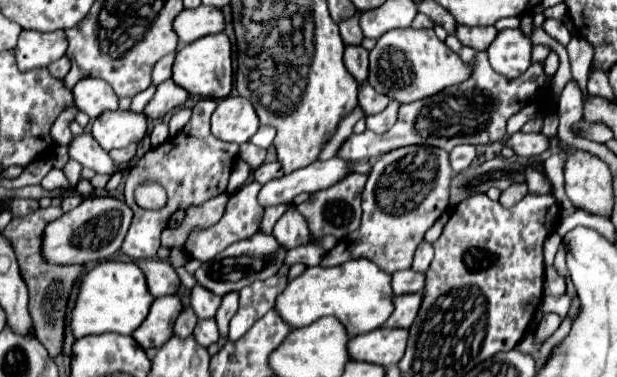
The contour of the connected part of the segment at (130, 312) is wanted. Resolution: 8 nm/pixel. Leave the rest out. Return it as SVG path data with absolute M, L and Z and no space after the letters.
M100 262L82 278L76 306L72 310L72 332L76 338L104 332L132 334L148 316L154 296L148 290L146 276L136 262Z

